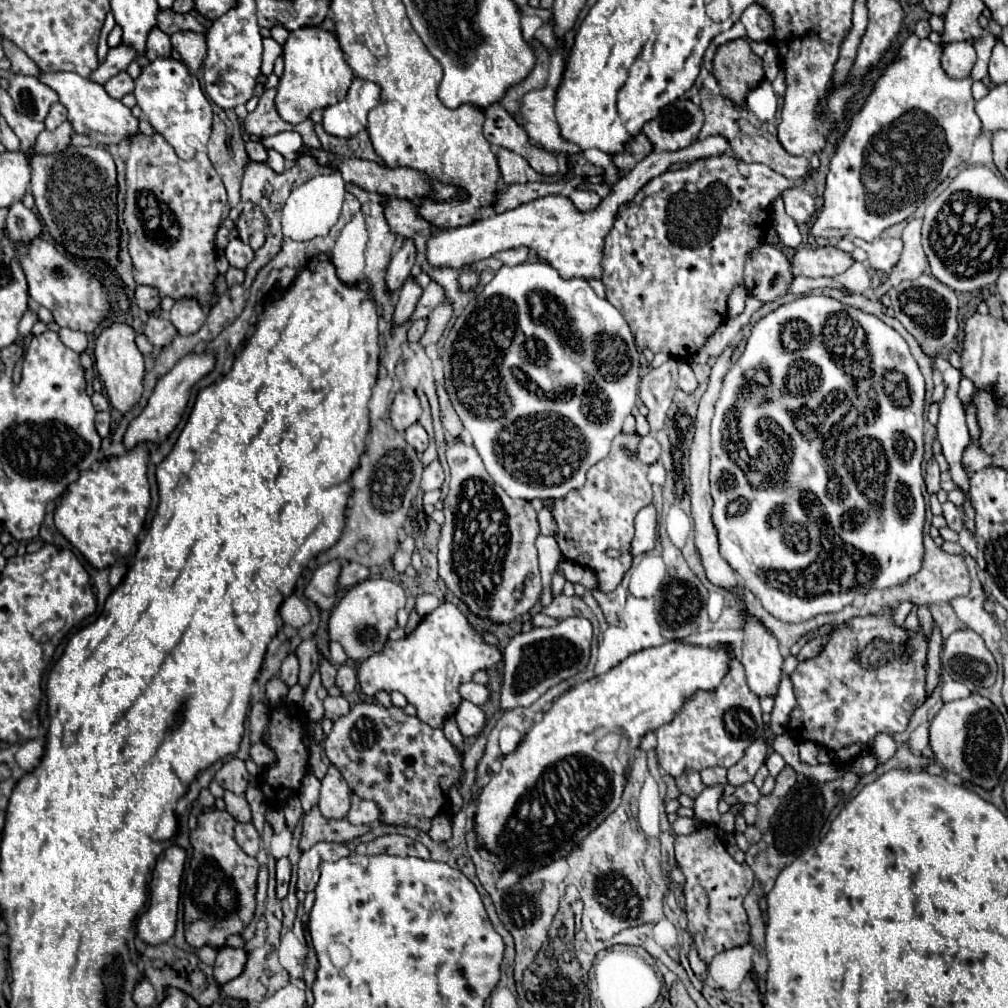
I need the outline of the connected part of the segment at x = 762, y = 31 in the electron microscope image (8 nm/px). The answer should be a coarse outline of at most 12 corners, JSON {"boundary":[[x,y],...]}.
{"boundary":[[755,4],[741,16],[749,40],[773,38],[773,20]]}

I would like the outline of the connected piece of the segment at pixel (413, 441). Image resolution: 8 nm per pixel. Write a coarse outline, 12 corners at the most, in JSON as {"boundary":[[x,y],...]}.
{"boundary":[[419,422],[405,430],[405,440],[423,454],[429,444]]}

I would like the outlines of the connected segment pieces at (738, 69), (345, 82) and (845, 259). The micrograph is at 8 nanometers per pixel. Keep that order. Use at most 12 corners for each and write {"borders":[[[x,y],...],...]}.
{"borders":[[[747,40],[717,50],[713,76],[737,108],[765,78]],[[289,32],[275,106],[289,124],[341,102],[353,82],[337,38]],[[799,248],[791,260],[793,274],[837,276],[853,256],[825,248]]]}

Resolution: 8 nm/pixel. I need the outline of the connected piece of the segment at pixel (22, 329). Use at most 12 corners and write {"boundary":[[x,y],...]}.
{"boundary":[[33,308],[25,312],[19,322],[17,344],[23,346],[23,336],[31,334],[35,322],[39,322]]}

